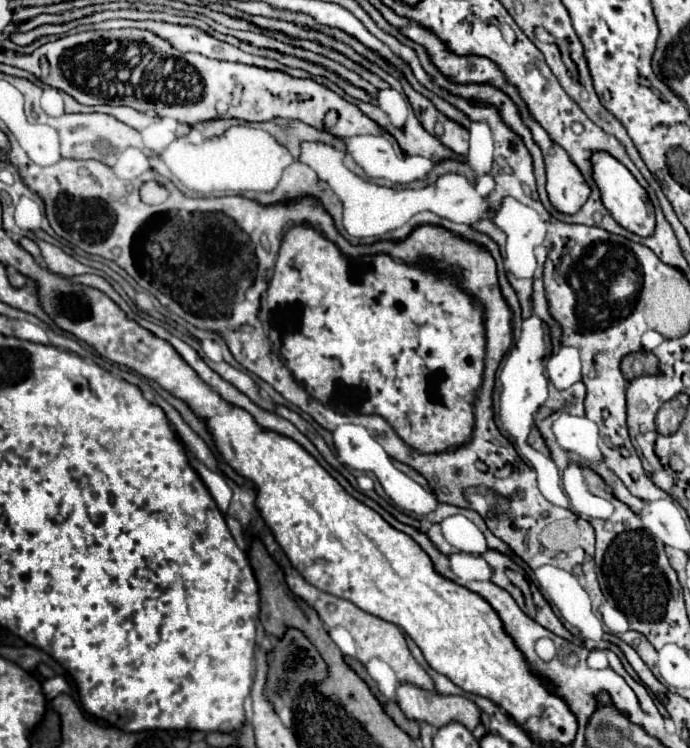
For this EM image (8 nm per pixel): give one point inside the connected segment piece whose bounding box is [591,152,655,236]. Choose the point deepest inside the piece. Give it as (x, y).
(621, 194)

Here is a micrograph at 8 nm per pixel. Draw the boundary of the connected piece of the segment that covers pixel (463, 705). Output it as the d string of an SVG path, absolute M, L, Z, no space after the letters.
M403 684L397 690L397 702L409 720L427 722L435 728L449 722L461 722L473 732L481 722L481 710L477 704L463 696L437 696L435 692L423 692L421 688Z

